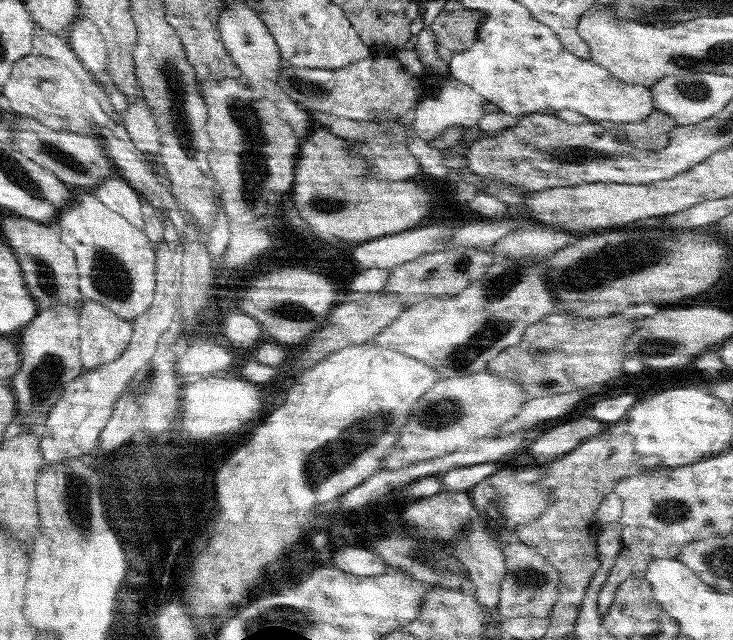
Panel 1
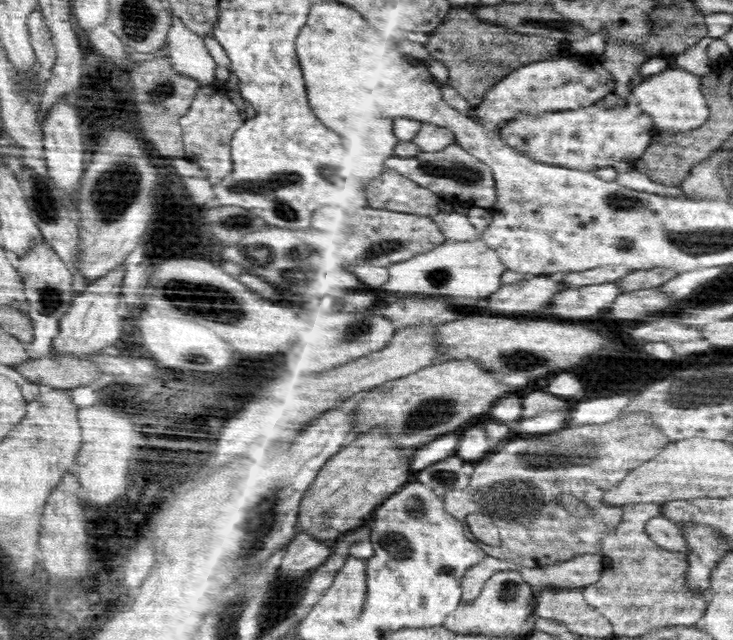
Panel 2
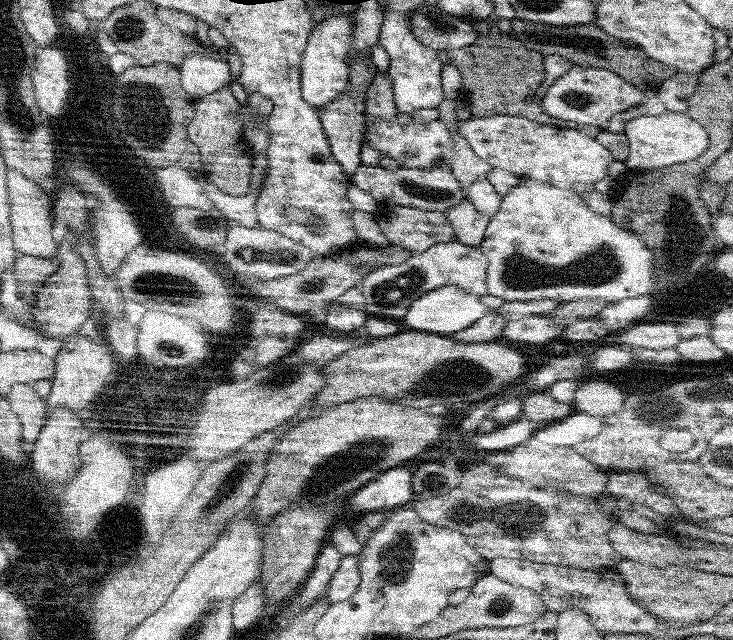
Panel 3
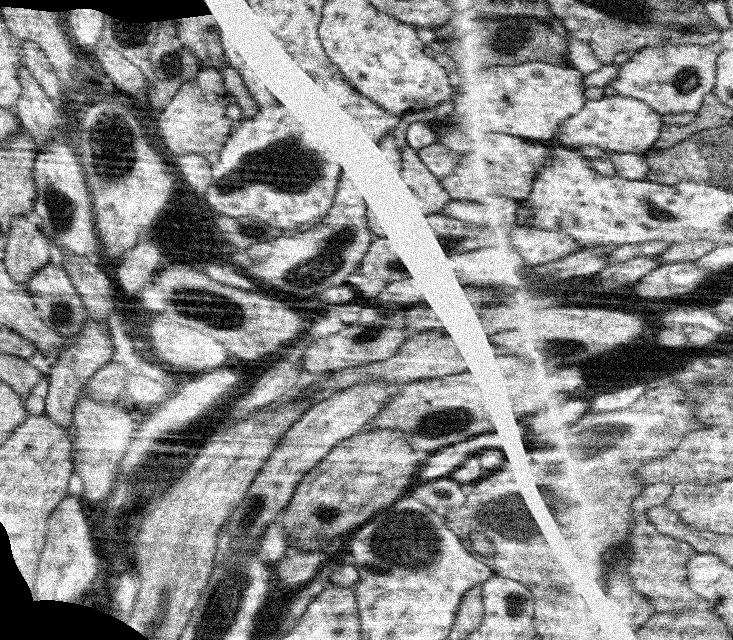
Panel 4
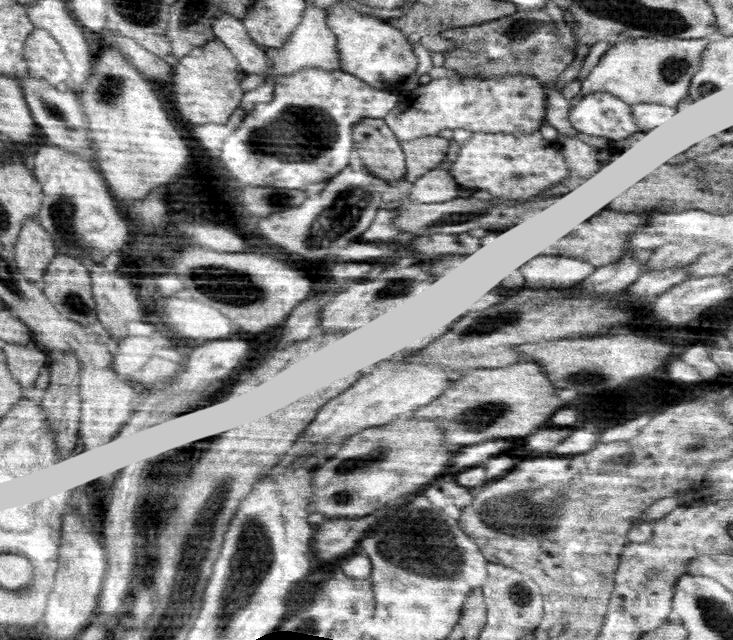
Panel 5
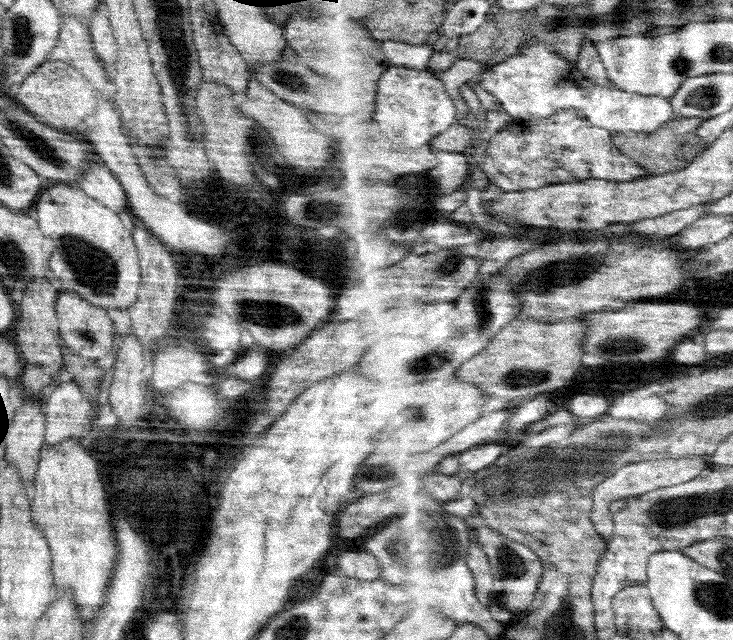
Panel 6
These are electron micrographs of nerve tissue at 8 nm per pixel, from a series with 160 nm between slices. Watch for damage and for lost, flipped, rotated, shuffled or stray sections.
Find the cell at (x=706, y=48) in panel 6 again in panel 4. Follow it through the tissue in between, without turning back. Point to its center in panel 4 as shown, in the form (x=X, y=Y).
(x=673, y=79)

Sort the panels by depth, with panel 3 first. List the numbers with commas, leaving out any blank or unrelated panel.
3, 2, 4, 5, 6, 1

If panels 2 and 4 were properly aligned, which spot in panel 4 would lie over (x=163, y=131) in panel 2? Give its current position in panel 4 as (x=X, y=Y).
(x=154, y=137)

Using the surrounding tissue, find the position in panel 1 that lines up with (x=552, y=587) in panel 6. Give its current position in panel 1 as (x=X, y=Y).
(x=559, y=602)

